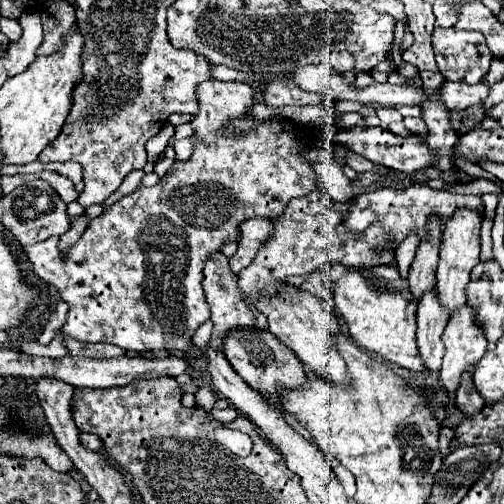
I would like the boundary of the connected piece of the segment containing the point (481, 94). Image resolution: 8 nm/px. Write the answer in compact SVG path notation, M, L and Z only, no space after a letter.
M446 81L440 87L440 101L442 105L446 105L448 111L462 111L470 105L484 101L486 97L488 97L488 85L484 83L468 85L468 83Z

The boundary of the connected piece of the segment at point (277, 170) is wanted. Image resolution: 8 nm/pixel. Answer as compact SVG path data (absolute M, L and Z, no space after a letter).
M206 81L198 85L196 93L200 111L190 125L196 129L194 137L198 143L188 161L176 161L160 177L158 185L140 185L134 193L122 197L100 217L92 219L82 237L70 247L68 255L62 255L58 249L58 237L24 249L34 273L54 285L70 307L62 335L82 343L112 343L126 351L186 351L192 345L196 329L210 317L210 307L202 289L202 269L208 255L220 251L226 241L238 241L238 225L244 219L256 215L272 219L280 215L290 199L308 195L314 189L316 173L304 157L304 149L312 145L310 127L294 121L260 123L256 131L246 131L242 137L218 137L216 129L230 129L228 119L252 119L246 115L246 109L254 103L254 89L246 83Z

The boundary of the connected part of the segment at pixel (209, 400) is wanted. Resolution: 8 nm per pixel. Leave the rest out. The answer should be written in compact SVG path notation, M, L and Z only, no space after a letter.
M200 387L200 391L196 393L196 407L204 409L204 411L212 411L214 401L216 401L214 393L208 387Z

